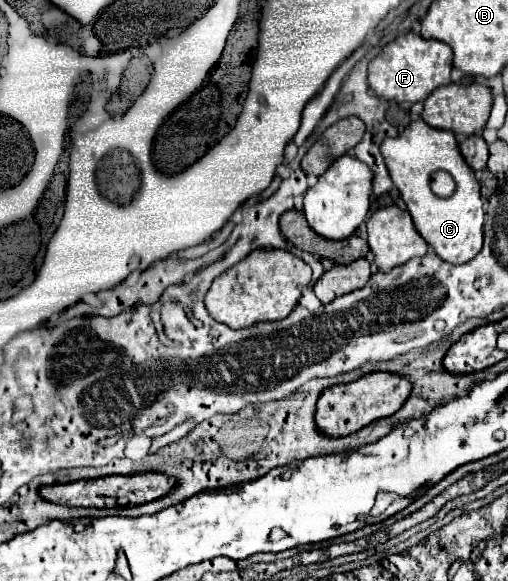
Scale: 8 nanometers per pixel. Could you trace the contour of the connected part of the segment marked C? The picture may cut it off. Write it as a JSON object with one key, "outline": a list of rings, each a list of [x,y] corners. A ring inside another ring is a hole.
{"outline":[[[416,120],[408,124],[404,132],[396,138],[386,138],[380,144],[380,152],[386,160],[394,186],[400,190],[400,196],[408,206],[418,234],[434,248],[434,252],[444,262],[470,262],[482,250],[484,210],[480,198],[480,184],[474,178],[474,170],[464,162],[456,136],[450,130],[436,130],[422,120]],[[436,170],[444,170],[454,178],[456,190],[450,198],[440,198],[430,190],[430,174]]]}

